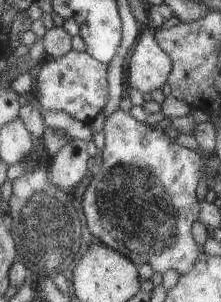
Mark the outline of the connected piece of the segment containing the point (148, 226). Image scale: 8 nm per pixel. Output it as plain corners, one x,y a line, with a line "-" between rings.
120,108
106,119
103,131
102,165
82,198
91,233
97,242
117,250
137,265
147,263
161,275
169,270
187,275
204,252
204,246
199,245
194,236
194,225
202,212
198,189
204,176
204,157
174,142
163,129
137,121

